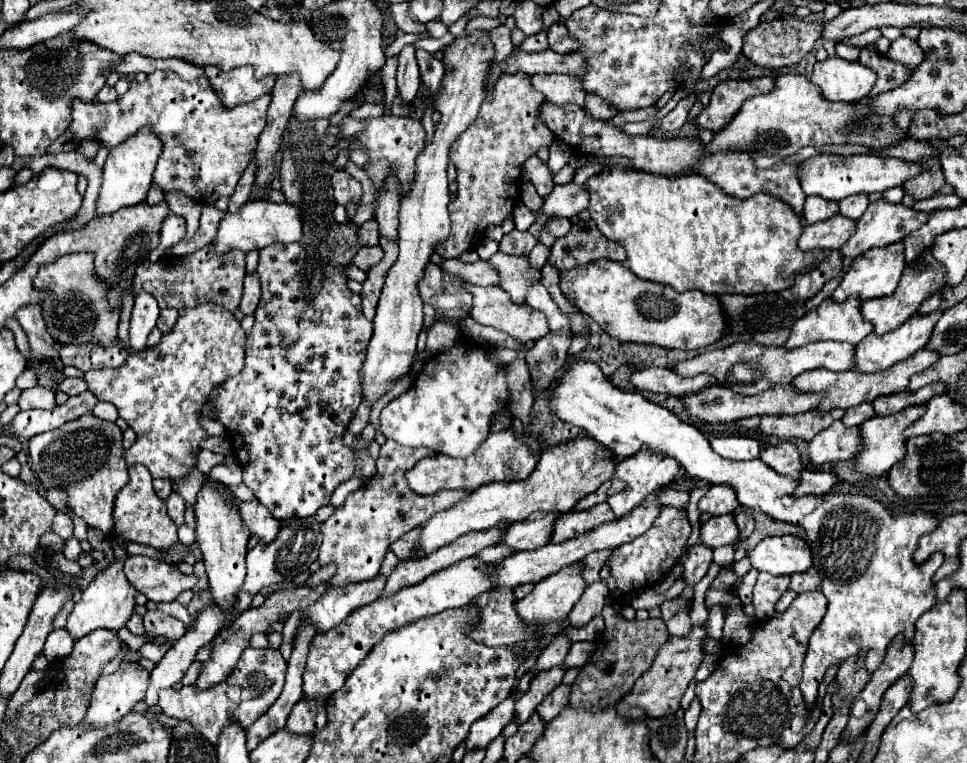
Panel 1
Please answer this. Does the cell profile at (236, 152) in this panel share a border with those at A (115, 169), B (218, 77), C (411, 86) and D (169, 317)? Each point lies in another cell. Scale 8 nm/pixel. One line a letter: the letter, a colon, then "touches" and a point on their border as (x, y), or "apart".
A: touches (158, 140)
B: touches (220, 99)
C: apart
D: apart

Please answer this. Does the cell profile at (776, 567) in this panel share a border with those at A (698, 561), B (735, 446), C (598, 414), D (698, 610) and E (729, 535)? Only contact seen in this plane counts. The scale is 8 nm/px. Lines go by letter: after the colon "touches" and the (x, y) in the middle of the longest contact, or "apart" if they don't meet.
A: apart
B: apart
C: touches (810, 552)
D: apart
E: apart

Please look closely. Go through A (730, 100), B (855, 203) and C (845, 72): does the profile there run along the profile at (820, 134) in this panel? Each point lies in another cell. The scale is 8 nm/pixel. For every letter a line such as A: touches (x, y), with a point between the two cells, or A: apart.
A: touches (744, 101)
B: apart
C: touches (824, 97)

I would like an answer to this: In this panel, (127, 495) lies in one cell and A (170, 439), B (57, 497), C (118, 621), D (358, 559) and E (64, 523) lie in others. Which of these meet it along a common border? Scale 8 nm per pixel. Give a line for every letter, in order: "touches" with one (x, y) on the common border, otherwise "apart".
A: touches (144, 466)
B: apart
C: touches (121, 537)
D: apart
E: apart

